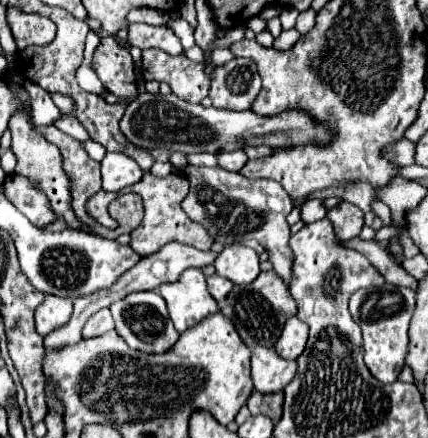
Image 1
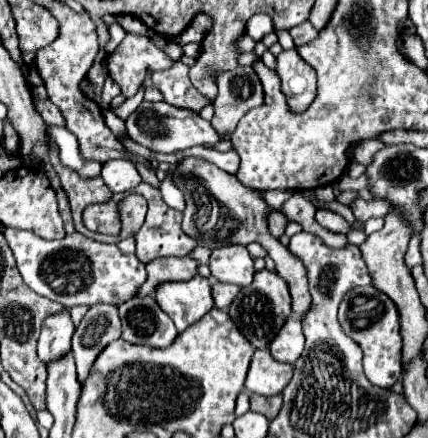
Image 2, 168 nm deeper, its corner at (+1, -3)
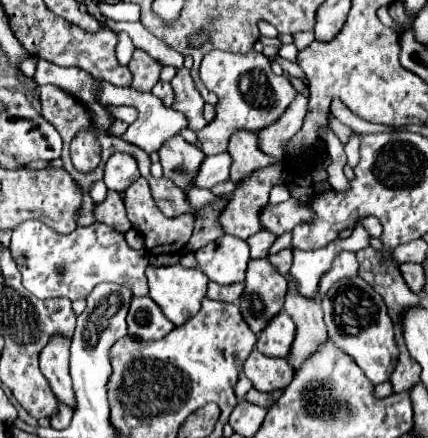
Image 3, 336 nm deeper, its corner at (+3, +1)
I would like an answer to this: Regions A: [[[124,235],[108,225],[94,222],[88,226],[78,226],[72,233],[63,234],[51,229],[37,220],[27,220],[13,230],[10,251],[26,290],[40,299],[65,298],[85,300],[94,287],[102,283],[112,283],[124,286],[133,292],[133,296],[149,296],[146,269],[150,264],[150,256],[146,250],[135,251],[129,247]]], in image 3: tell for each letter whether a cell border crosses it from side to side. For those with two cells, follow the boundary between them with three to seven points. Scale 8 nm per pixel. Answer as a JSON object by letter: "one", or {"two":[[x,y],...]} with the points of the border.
{"A":"one"}

